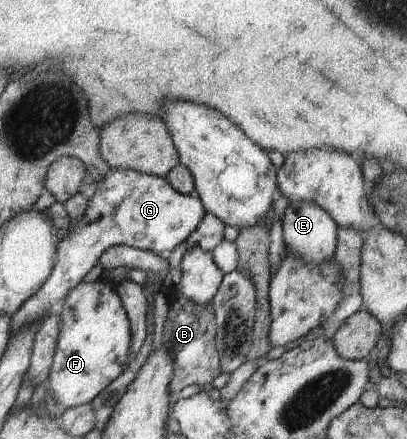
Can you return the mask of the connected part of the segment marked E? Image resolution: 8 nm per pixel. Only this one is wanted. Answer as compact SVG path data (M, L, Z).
M301 200L288 202L278 225L282 230L282 240L287 250L299 254L308 264L318 264L333 257L336 242L336 223L315 202Z

